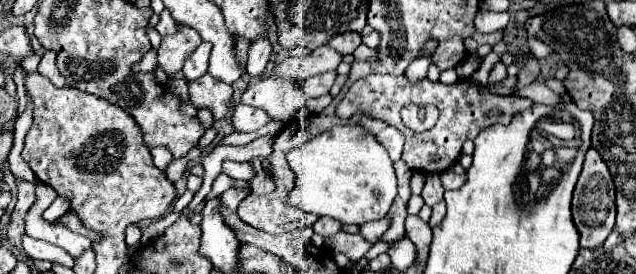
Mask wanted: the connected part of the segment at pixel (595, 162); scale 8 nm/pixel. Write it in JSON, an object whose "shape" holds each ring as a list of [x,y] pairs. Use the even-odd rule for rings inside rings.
{"shape":[[[588,149],[586,159],[584,159],[584,169],[578,179],[578,185],[574,189],[574,199],[572,199],[572,217],[574,223],[580,231],[580,245],[588,249],[600,247],[606,237],[610,235],[616,219],[616,205],[614,205],[614,181],[608,171],[608,165],[600,157],[596,149]]]}

